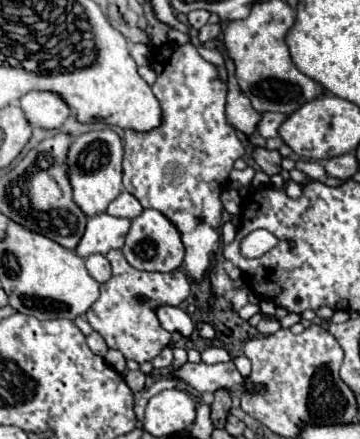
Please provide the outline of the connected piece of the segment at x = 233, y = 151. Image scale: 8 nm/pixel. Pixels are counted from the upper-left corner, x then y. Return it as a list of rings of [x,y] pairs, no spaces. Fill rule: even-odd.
[[[167,43],[155,53],[153,61],[157,73],[157,81],[153,85],[153,93],[157,95],[163,107],[163,125],[149,133],[125,133],[125,157],[123,157],[123,185],[125,189],[139,199],[145,209],[157,209],[165,217],[173,221],[173,225],[181,231],[181,239],[185,245],[185,271],[195,283],[201,283],[207,267],[211,263],[213,253],[219,247],[219,227],[223,219],[223,207],[219,195],[227,189],[229,173],[233,171],[235,159],[243,157],[245,147],[237,137],[237,131],[225,119],[225,97],[227,85],[219,79],[215,65],[205,61],[199,51],[187,45]]]

